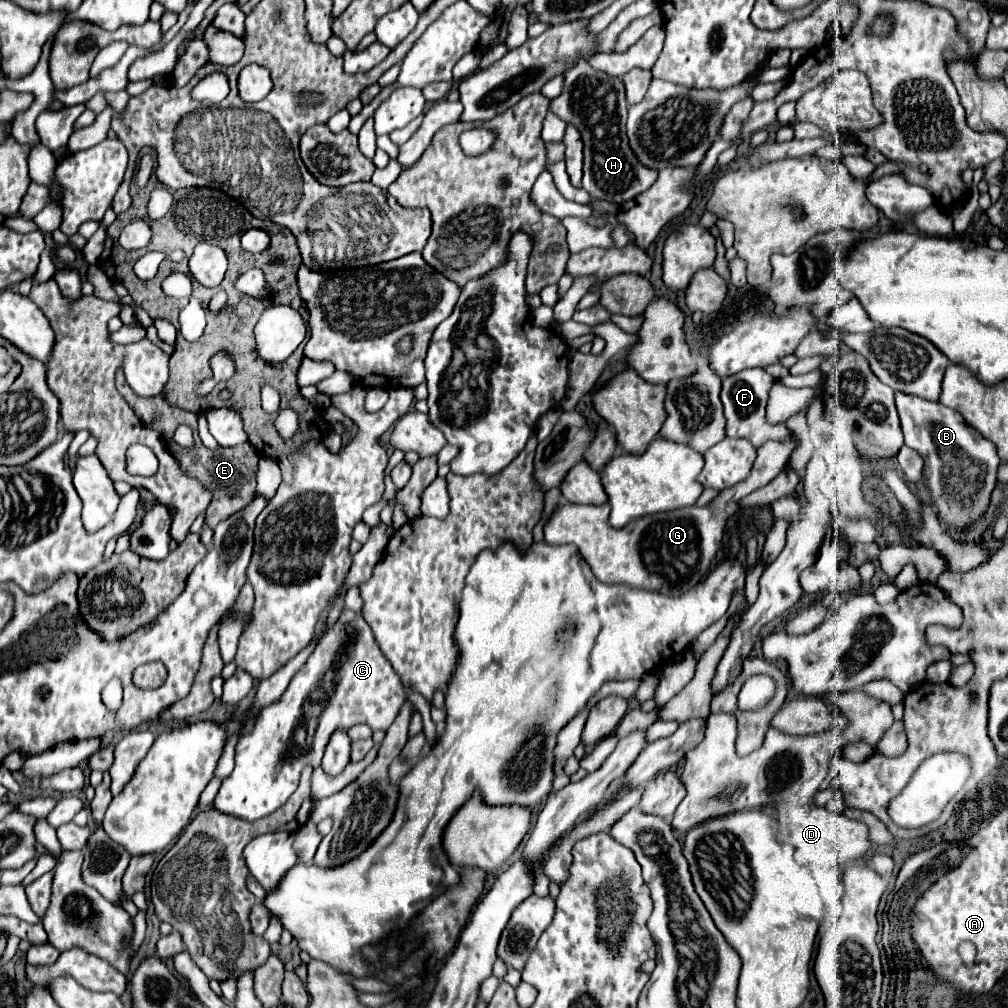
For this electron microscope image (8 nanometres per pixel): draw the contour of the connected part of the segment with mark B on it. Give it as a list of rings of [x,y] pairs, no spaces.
[[[901,392],[895,394],[895,404],[897,404],[897,412],[901,418],[901,428],[903,428],[903,436],[905,436],[905,444],[909,448],[913,448],[915,452],[921,454],[925,466],[923,466],[923,482],[931,494],[931,502],[937,506],[937,516],[943,522],[943,526],[947,528],[947,532],[951,536],[967,532],[979,517],[986,511],[990,496],[997,486],[997,468],[999,468],[999,456],[995,452],[995,446],[985,440],[979,432],[975,432],[969,424],[965,424],[965,420],[951,408],[945,408],[939,402],[927,402],[927,400],[919,400],[915,396],[903,396]]]

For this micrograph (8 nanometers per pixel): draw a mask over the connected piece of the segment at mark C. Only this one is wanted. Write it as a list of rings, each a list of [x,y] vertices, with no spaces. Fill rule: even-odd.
[[[343,610],[337,622],[319,640],[305,666],[295,674],[281,700],[263,708],[257,714],[255,726],[239,740],[235,748],[235,770],[223,780],[213,806],[219,812],[233,814],[243,820],[269,816],[295,792],[301,770],[305,766],[315,768],[321,764],[325,744],[337,728],[349,730],[353,724],[369,724],[373,730],[387,730],[405,700],[407,694],[403,682],[391,668],[389,660],[379,652],[367,622],[351,610]],[[329,668],[335,670],[335,684],[327,700],[327,708],[319,716],[311,744],[301,746],[295,734],[301,724],[299,718],[303,716],[303,704]]]

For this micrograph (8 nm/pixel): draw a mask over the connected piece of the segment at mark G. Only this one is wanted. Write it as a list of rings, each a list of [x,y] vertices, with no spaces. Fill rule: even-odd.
[[[767,442],[757,450],[751,474],[733,488],[721,490],[719,496],[707,506],[689,506],[671,512],[659,512],[633,520],[623,528],[611,528],[607,520],[607,506],[585,504],[559,504],[543,526],[547,544],[575,544],[579,554],[591,566],[593,574],[607,584],[629,584],[633,588],[645,588],[677,596],[685,592],[707,572],[715,562],[715,554],[721,548],[723,528],[731,516],[739,510],[739,500],[753,490],[771,482],[789,462],[795,446],[791,442]]]

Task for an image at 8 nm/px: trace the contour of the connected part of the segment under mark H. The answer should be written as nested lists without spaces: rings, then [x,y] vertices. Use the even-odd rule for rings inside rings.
[[[575,64],[575,68],[571,68],[565,74],[563,94],[551,100],[549,108],[561,120],[571,122],[581,132],[581,140],[585,144],[583,190],[587,190],[591,198],[609,202],[627,202],[637,194],[645,192],[657,180],[657,172],[643,168],[643,164],[635,160],[635,154],[629,148],[625,134],[627,102],[621,78],[613,78],[605,72],[595,72],[595,70],[579,70]]]

